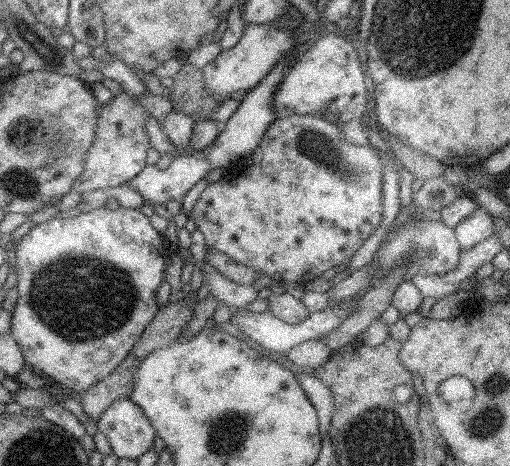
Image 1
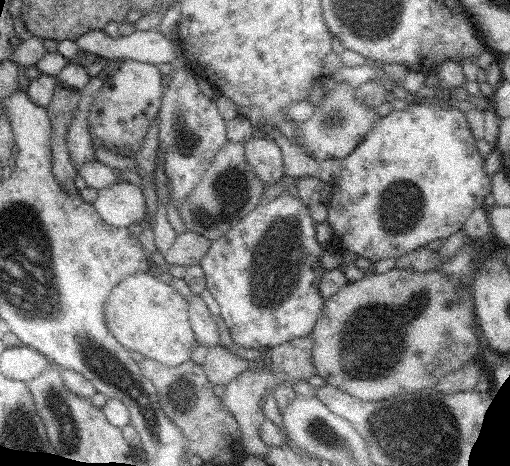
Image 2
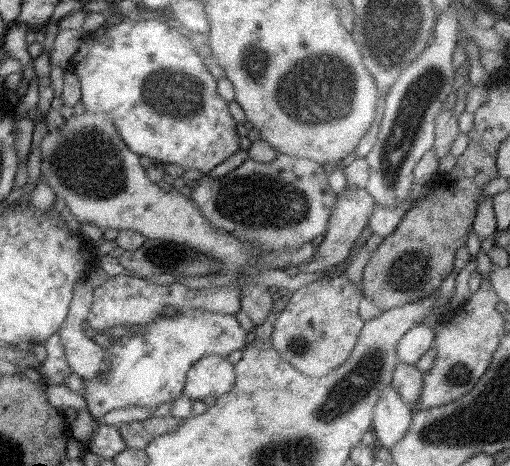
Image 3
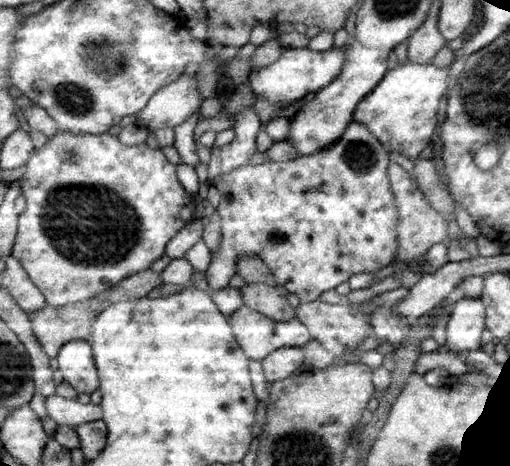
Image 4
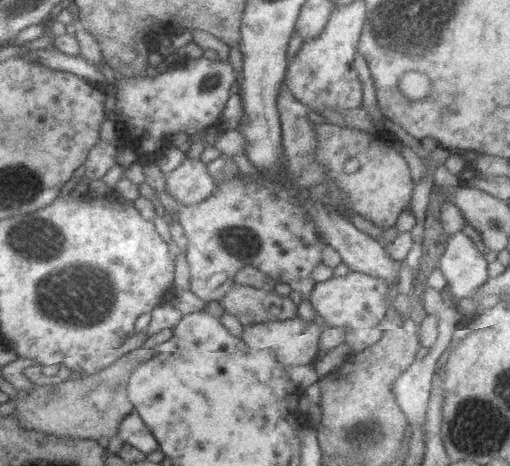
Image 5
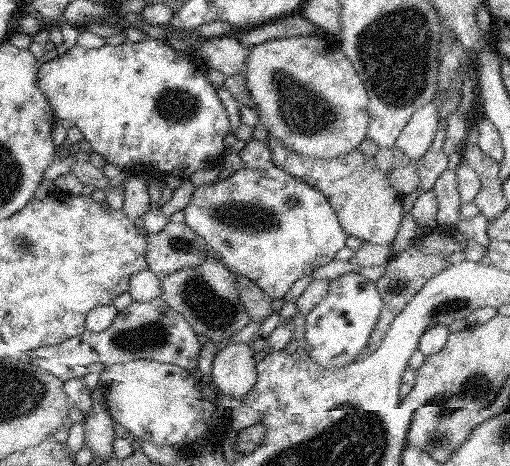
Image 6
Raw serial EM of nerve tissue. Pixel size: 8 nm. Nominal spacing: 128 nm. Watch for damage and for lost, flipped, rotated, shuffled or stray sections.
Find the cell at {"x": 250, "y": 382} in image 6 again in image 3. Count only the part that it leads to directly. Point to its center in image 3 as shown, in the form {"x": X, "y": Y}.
{"x": 211, "y": 376}

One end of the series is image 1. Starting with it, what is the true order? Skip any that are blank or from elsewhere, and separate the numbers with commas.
1, 4, 5, 6, 2, 3

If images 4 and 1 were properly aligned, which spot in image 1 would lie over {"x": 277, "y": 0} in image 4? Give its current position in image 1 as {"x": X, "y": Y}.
{"x": 175, "y": 20}

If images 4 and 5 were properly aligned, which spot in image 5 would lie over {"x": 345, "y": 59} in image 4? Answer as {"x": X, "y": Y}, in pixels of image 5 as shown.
{"x": 250, "y": 51}

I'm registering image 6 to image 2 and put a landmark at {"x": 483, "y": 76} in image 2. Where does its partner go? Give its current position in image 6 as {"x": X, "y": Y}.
{"x": 33, "y": 48}

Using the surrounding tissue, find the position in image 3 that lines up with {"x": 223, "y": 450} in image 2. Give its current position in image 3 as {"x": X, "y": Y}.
{"x": 442, "y": 223}

